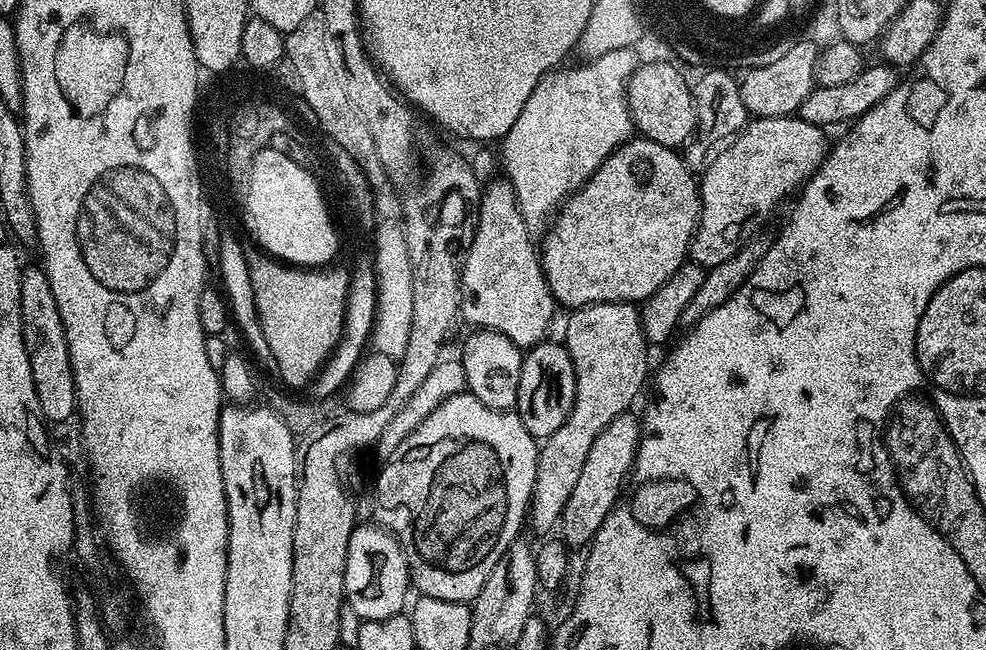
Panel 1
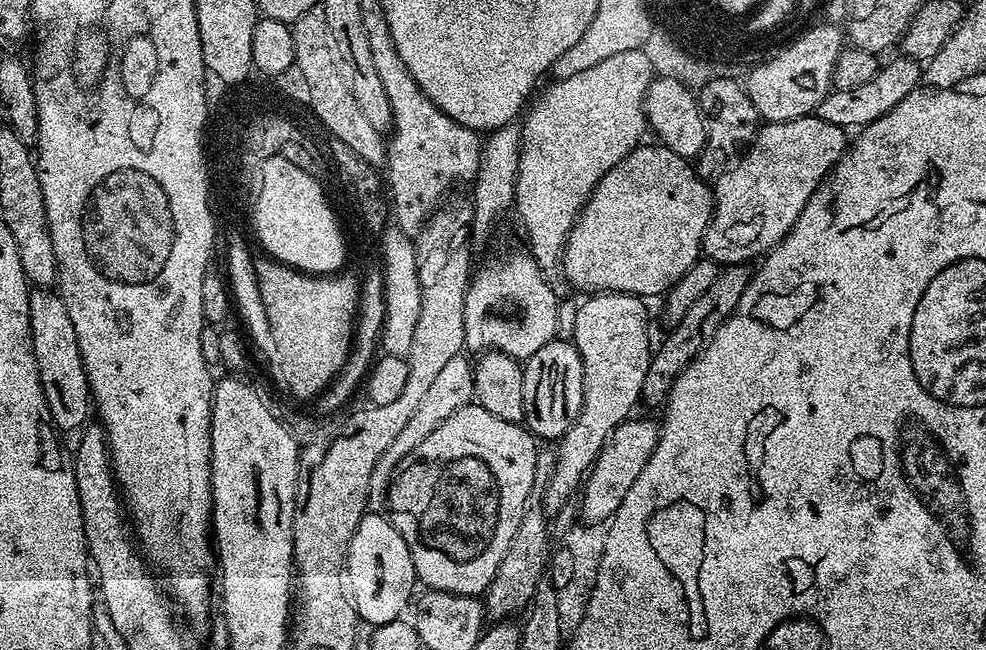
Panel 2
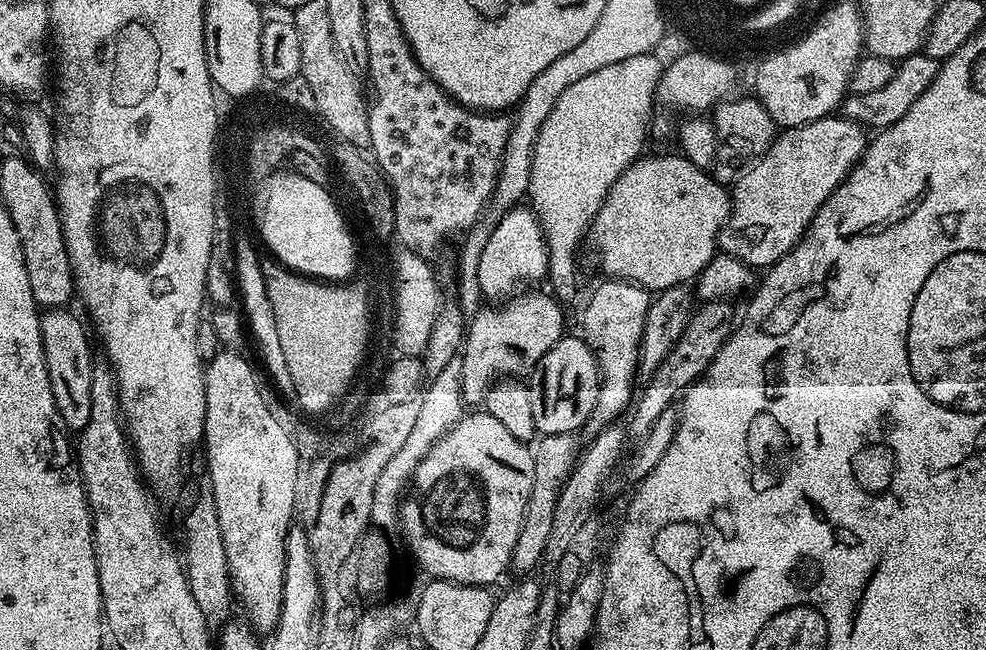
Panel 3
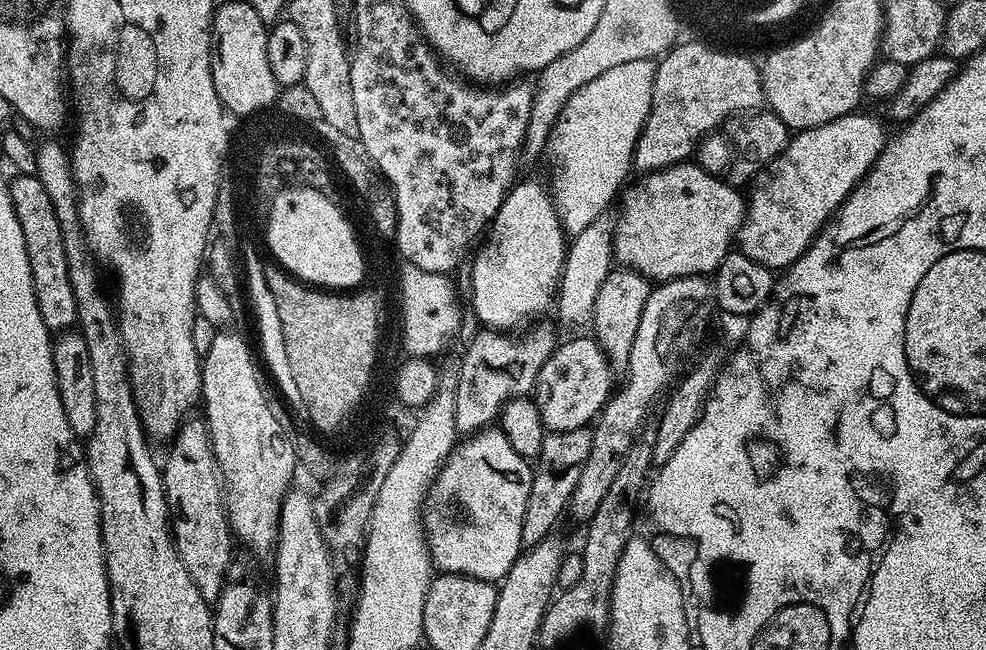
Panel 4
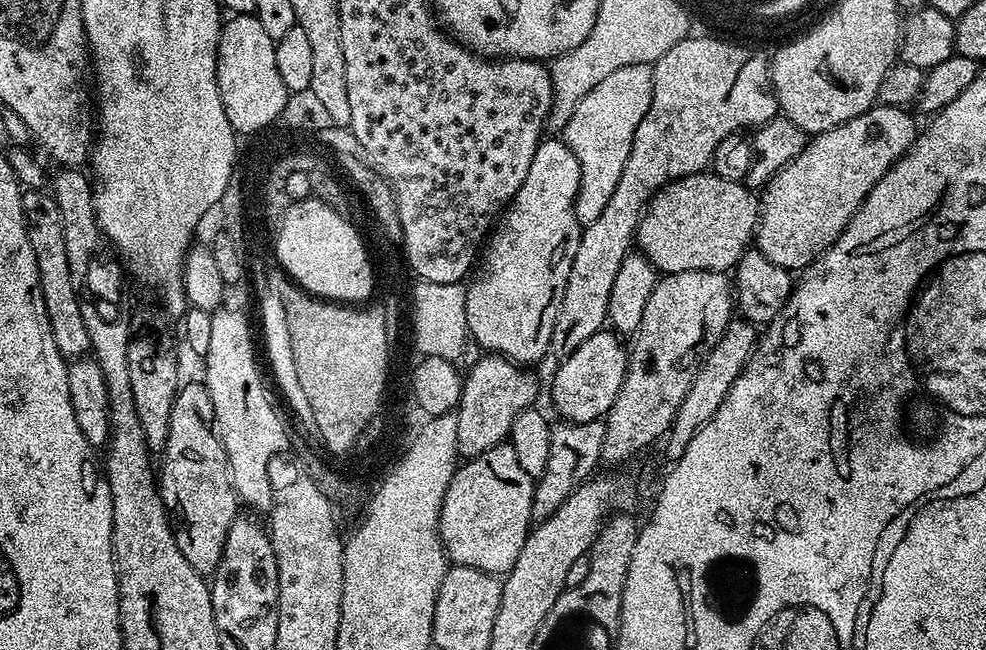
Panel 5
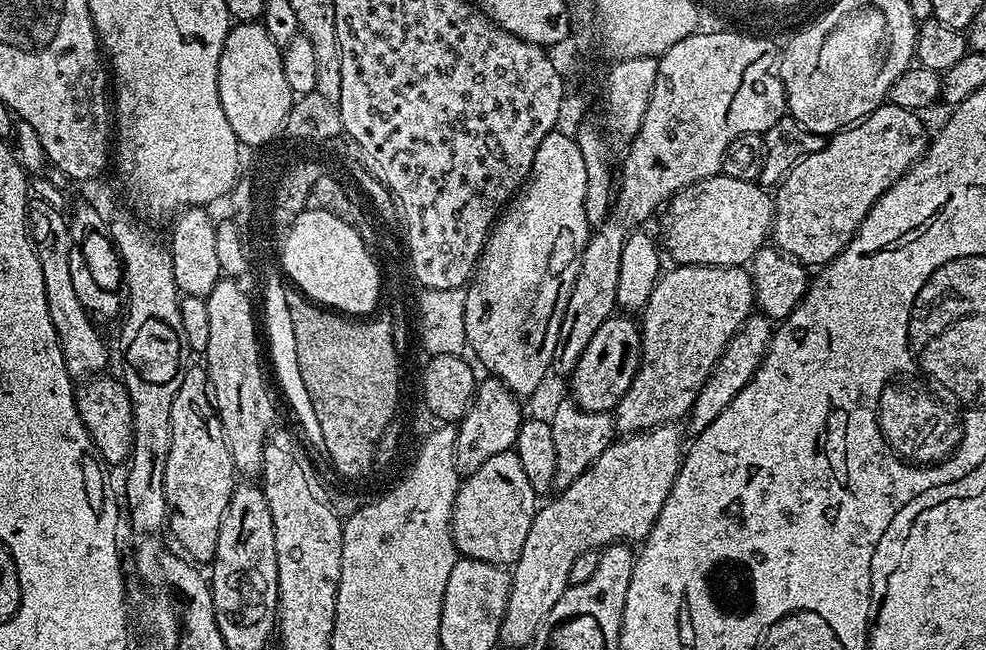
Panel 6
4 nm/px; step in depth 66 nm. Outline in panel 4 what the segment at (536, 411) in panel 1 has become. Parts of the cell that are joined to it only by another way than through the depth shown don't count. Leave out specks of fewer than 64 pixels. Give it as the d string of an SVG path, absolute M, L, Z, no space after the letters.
M591 335L576 336L565 344L564 341L557 343L542 366L534 389L538 414L542 414L545 429L548 432L561 432L591 425L614 391L612 375L612 365L600 348L600 343Z

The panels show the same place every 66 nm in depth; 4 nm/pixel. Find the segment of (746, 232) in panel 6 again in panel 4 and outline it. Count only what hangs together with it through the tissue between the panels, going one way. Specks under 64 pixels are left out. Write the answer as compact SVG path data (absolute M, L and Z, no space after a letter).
M695 162L659 168L639 177L637 184L629 183L623 189L620 220L615 221L612 233L612 254L615 263L633 268L649 282L663 282L683 276L703 276L715 273L716 267L733 247L740 223L746 219L746 200L739 196L727 179L710 174Z

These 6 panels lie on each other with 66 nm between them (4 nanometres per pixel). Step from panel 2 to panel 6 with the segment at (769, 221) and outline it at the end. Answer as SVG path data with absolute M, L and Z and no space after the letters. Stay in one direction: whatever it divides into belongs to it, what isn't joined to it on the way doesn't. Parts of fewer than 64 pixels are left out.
M885 102L865 120L833 132L821 148L814 150L814 154L803 156L789 172L784 173L783 180L775 185L771 243L784 255L799 260L805 266L823 266L832 261L852 240L874 202L924 155L930 140L927 135L924 137L924 124L916 116L919 115L911 108Z

